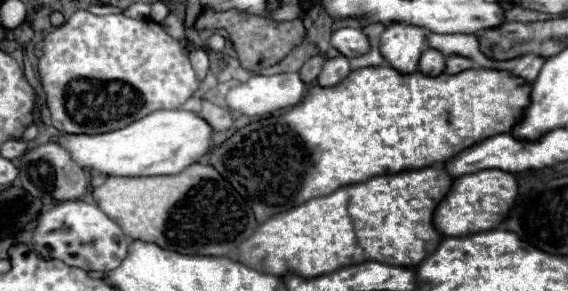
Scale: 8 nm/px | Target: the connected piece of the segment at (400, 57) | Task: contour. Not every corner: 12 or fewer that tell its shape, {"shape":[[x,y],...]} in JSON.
{"shape":[[390,24],[380,54],[400,74],[418,70],[426,30]]}

